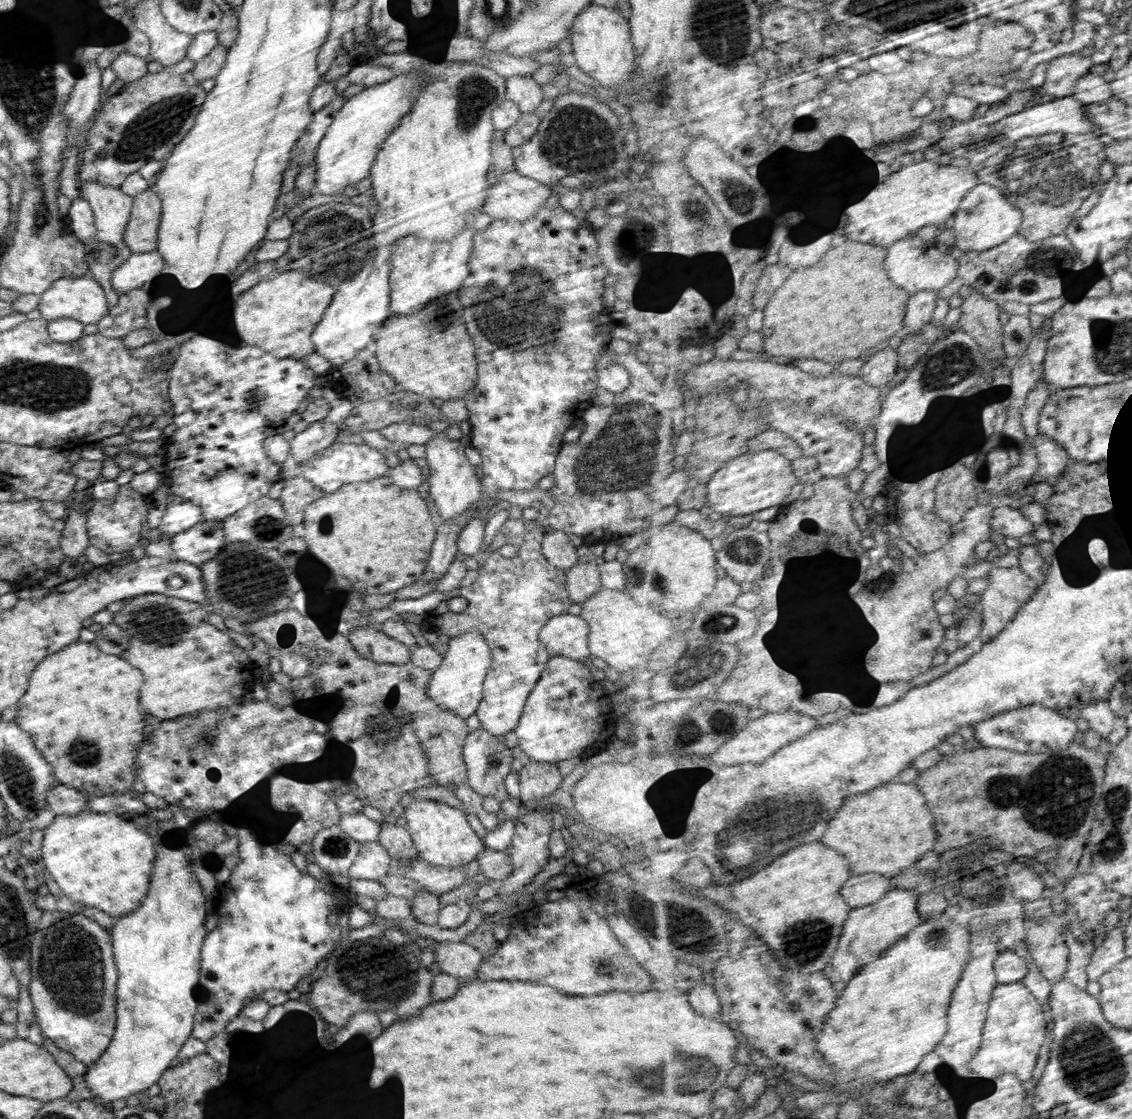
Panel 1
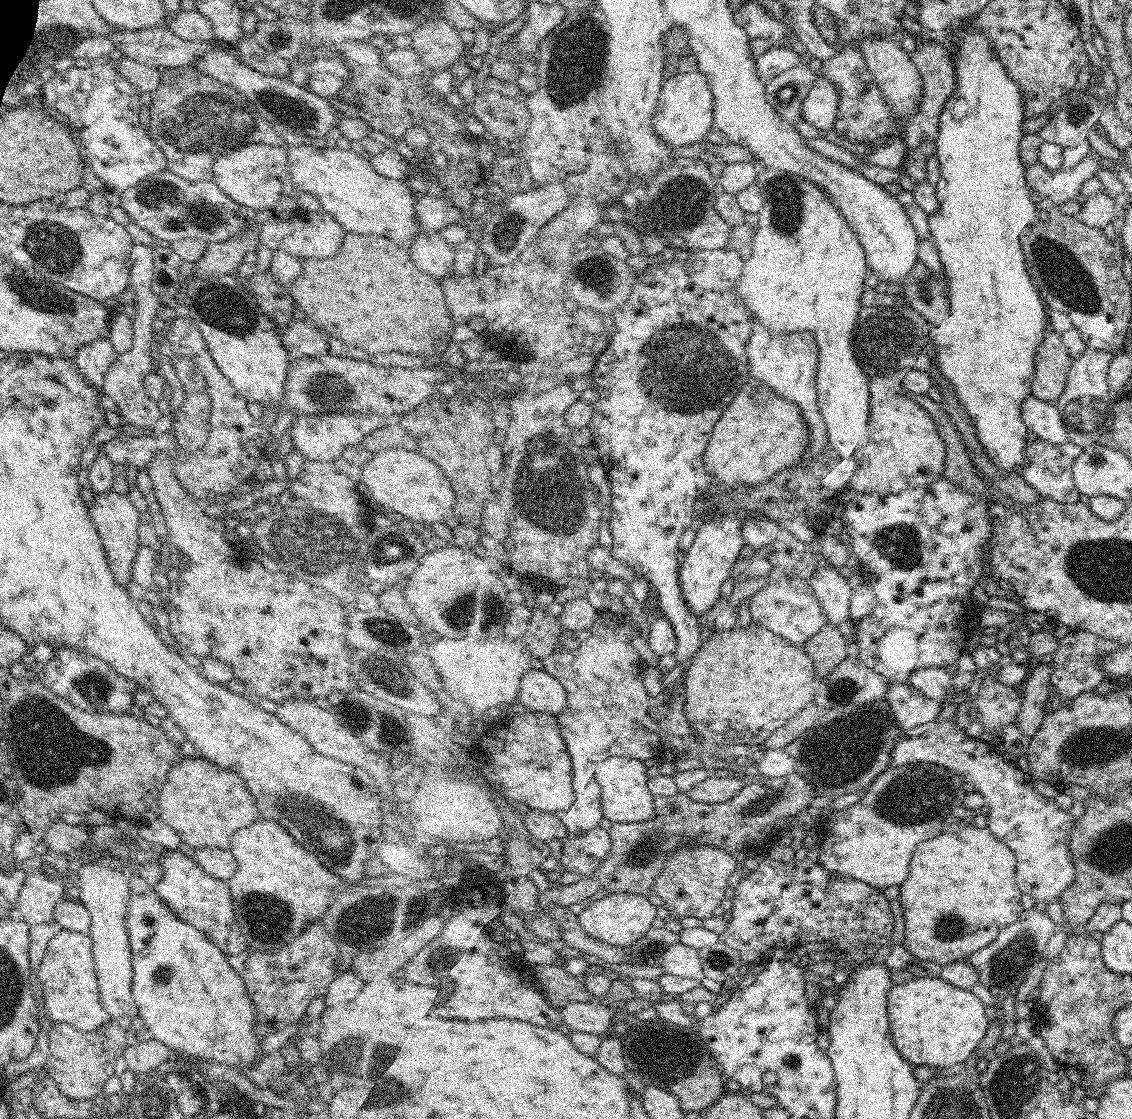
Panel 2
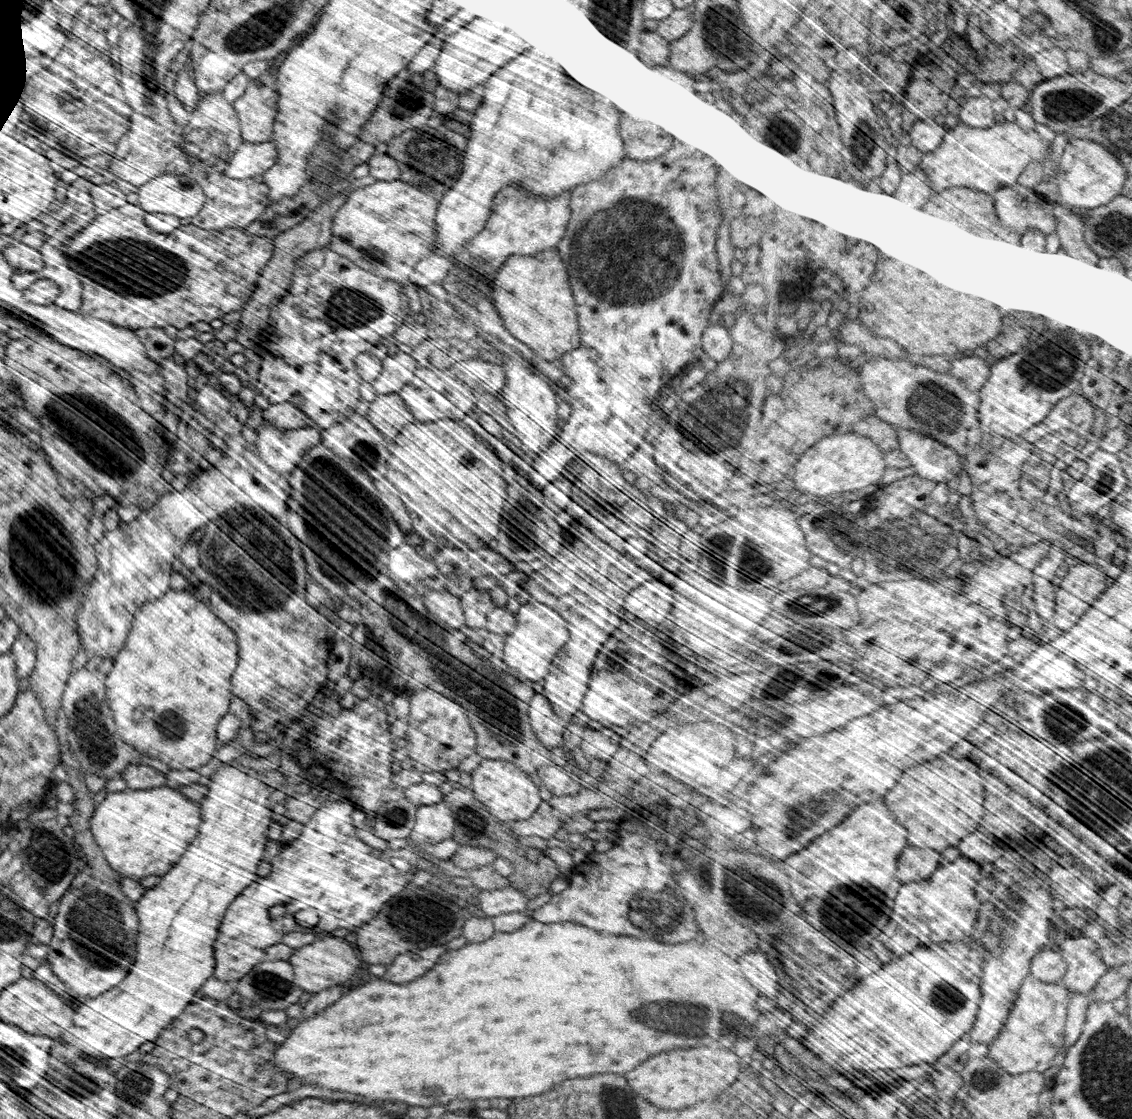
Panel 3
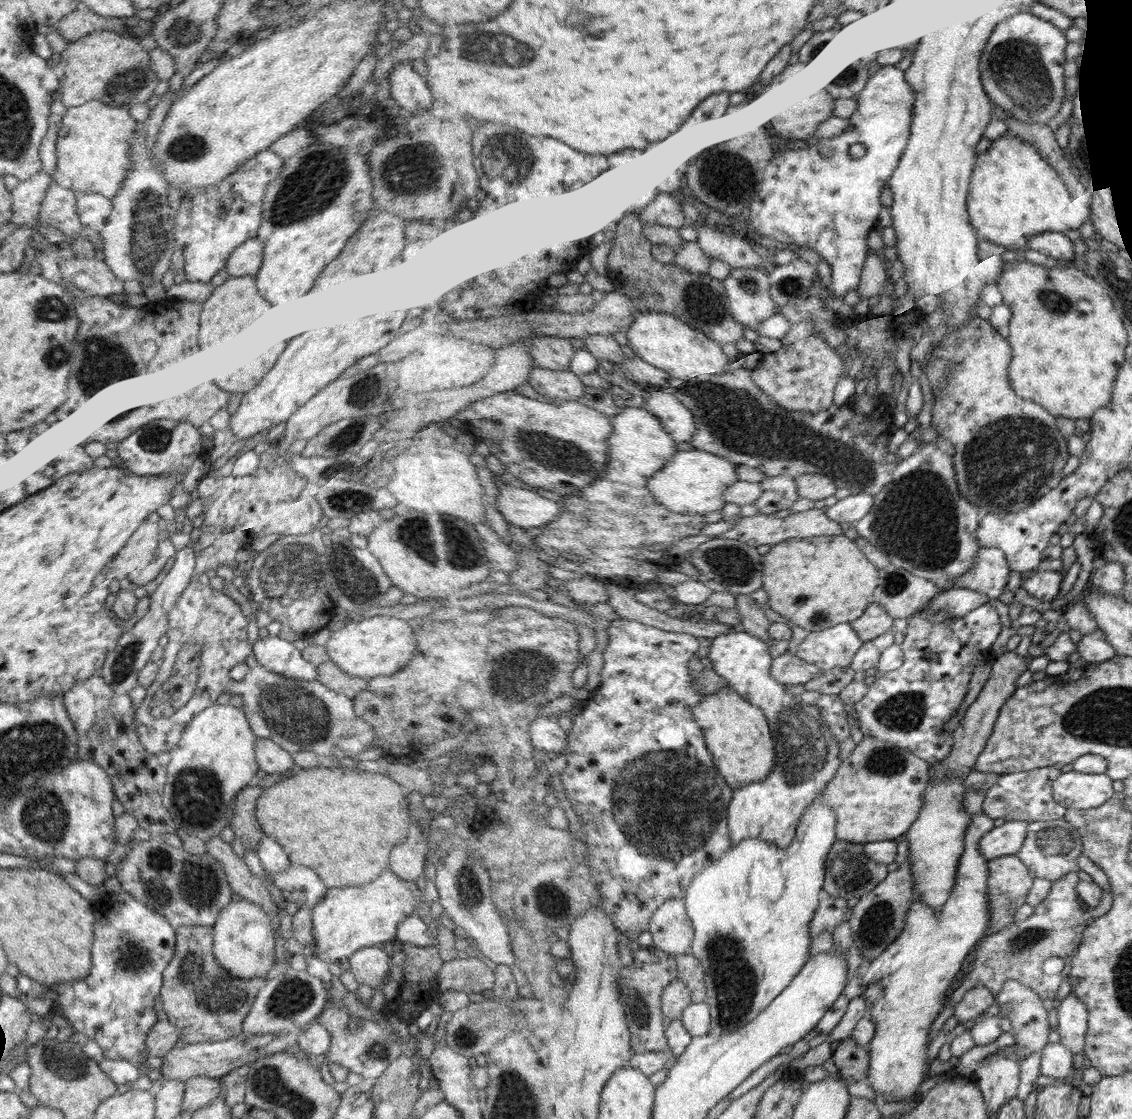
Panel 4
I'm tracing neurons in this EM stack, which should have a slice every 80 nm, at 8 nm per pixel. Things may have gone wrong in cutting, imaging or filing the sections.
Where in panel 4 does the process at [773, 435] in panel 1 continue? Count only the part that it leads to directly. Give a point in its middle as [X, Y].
[331, 677]

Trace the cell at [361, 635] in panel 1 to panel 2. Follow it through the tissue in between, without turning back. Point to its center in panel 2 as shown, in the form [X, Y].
[718, 789]

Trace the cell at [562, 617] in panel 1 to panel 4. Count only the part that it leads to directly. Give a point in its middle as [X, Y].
[524, 507]

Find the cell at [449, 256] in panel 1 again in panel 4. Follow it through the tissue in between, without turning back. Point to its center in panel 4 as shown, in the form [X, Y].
[807, 756]

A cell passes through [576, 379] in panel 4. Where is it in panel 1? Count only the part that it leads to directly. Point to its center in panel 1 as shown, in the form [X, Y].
[536, 781]

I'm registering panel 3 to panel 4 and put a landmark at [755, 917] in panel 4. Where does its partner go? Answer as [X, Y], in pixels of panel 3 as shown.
[548, 130]

